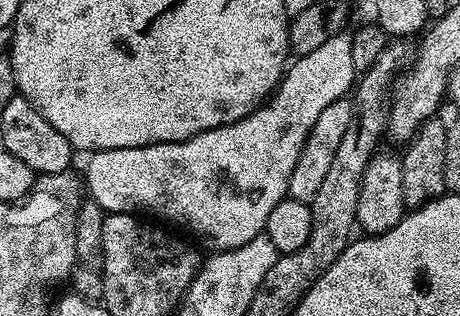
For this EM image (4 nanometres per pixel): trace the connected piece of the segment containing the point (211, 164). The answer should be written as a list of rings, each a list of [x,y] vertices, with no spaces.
[[[344,33],[330,37],[330,41],[314,49],[314,53],[299,56],[295,62],[285,70],[279,87],[254,113],[230,125],[198,133],[177,143],[155,143],[145,147],[91,152],[87,156],[87,194],[106,213],[140,217],[145,214],[143,211],[149,211],[165,219],[160,220],[165,224],[173,223],[168,225],[181,227],[204,239],[205,245],[212,247],[208,249],[213,252],[229,251],[238,245],[246,245],[246,241],[254,241],[254,237],[263,232],[266,217],[270,217],[270,209],[274,209],[274,205],[278,205],[278,201],[288,195],[290,173],[294,171],[294,165],[298,165],[302,145],[306,145],[306,137],[310,137],[314,121],[318,121],[326,105],[334,105],[334,101],[345,98],[358,79],[354,61],[350,58],[350,38]]]

